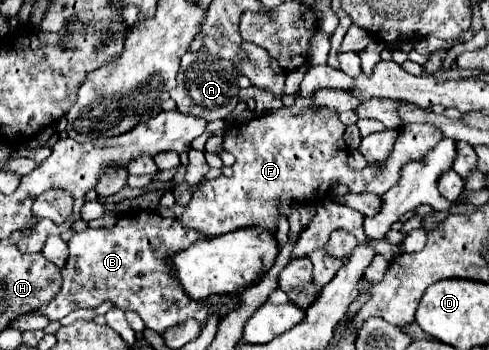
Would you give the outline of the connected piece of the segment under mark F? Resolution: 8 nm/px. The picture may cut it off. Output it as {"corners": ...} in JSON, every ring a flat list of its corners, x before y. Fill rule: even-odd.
{"corners":[[282,107,274,113,260,115,252,121,248,121,246,125,230,125,224,135,224,151,228,151,236,159,232,177,220,175,214,181,202,181,196,187,196,191,192,193,192,199,186,205,186,211,178,221,182,223,182,227,196,229,198,233,202,233,206,237,218,237,218,235,242,229,242,227,262,227,262,229,274,233,278,227,278,217,280,217,278,203,322,201,336,183,346,183,352,193,370,191,370,193,384,195,392,185,396,185,396,179,400,177,400,169,404,163,424,157,434,147,434,143,438,143,442,139,442,131,434,125,428,125,428,123,426,125,422,125,422,123,402,125,400,135,394,143,394,149,388,155,388,159,384,161,384,165,378,165,378,169,376,169,376,165,366,165,362,171,354,171,346,163,348,149,342,139,344,129,346,127,338,119,336,111,324,111,324,109,312,111,312,107,308,107,308,111,304,115,292,115,292,111,288,111,288,107]]}

